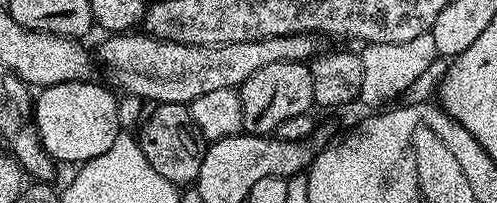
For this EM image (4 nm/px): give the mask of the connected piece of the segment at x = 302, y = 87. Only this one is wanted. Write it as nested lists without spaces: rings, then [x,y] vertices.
[[[286,61],[285,63],[269,63],[269,67],[261,67],[254,75],[249,75],[238,90],[241,103],[241,119],[243,129],[252,135],[271,135],[282,127],[286,121],[299,117],[313,109],[313,75],[310,64],[302,61]]]

